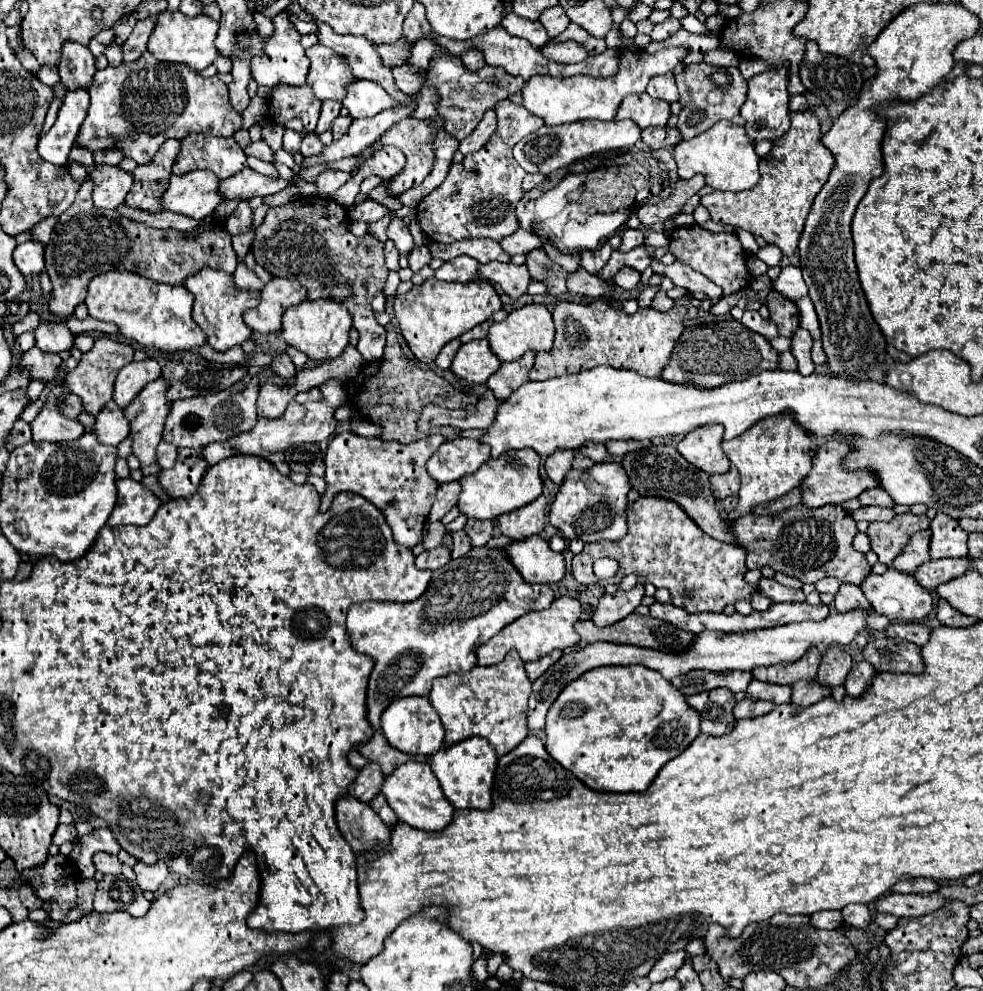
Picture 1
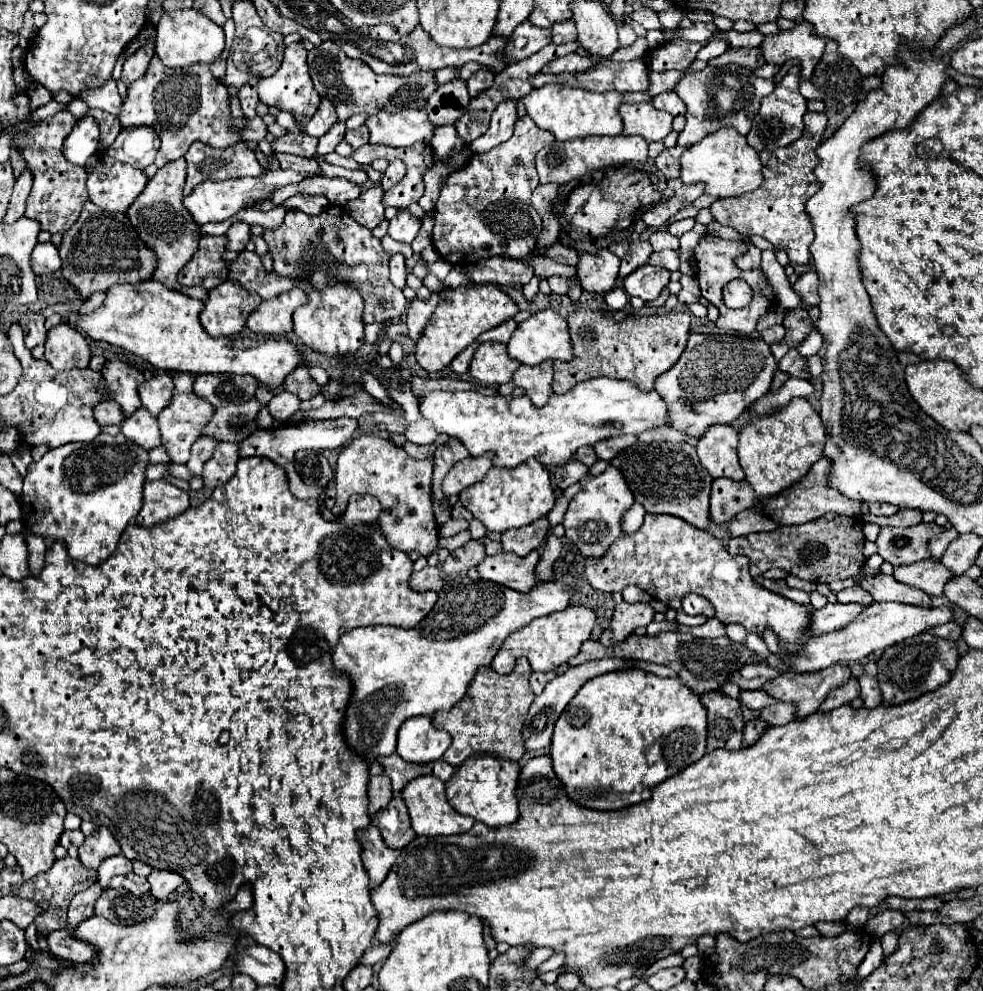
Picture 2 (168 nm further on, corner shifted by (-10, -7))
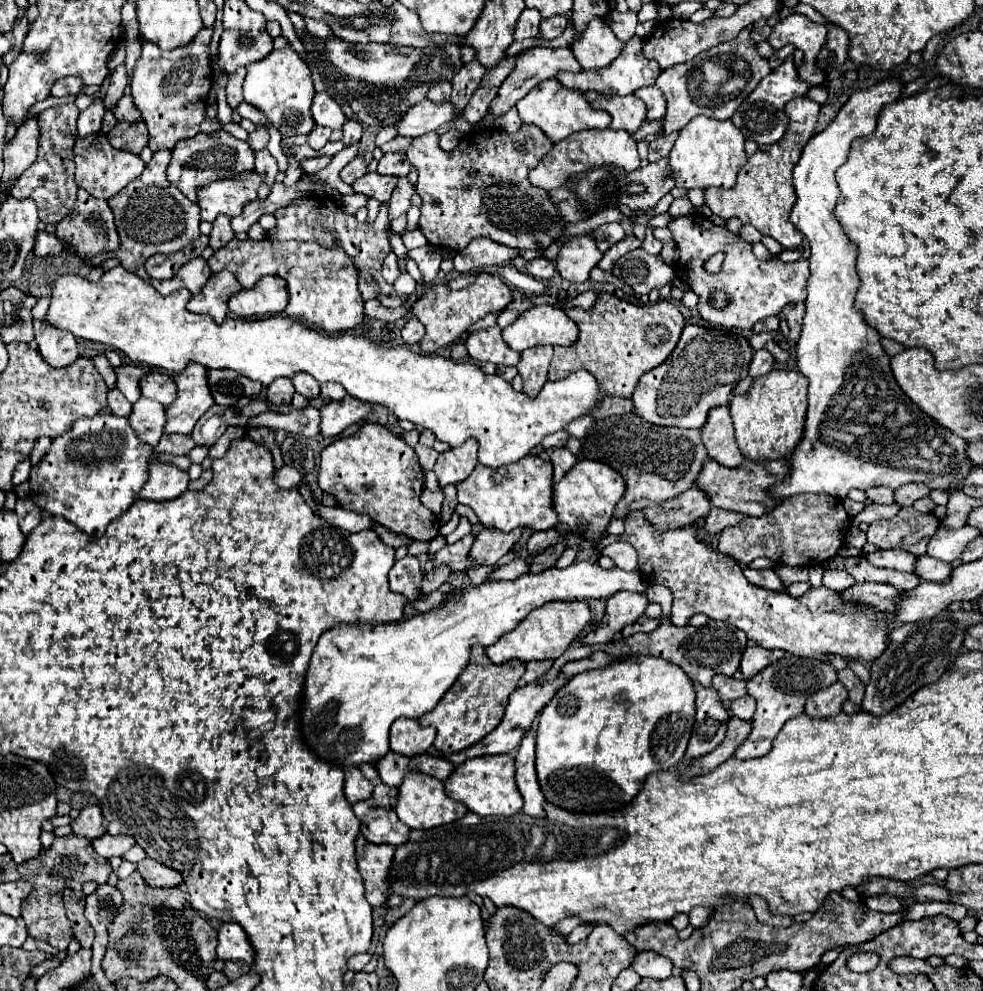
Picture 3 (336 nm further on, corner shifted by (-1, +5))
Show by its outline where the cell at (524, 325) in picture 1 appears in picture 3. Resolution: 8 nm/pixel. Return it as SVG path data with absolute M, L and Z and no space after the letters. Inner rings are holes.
M535 305L503 329L505 343L519 353L537 345L573 345L577 337L579 329L565 311L549 305Z

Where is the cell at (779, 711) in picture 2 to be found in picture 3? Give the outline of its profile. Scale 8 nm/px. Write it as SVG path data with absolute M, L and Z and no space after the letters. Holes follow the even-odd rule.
M747 695L747 697L741 697L741 699L735 699L735 701L731 703L729 711L731 711L735 717L739 717L739 719L749 721L749 719L753 717L753 713L755 713L755 699L749 697L749 695Z

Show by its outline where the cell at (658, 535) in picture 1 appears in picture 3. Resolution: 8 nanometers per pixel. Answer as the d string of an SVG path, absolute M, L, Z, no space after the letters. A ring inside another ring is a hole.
M641 511L629 513L625 533L619 541L631 543L639 553L639 573L647 583L665 585L673 593L671 623L687 625L695 613L705 613L709 619L727 621L741 629L763 649L783 649L797 657L811 657L829 661L827 655L841 655L843 659L873 663L879 653L887 649L889 633L885 611L877 611L857 601L845 601L841 593L821 587L811 587L801 597L791 597L781 591L767 591L751 585L737 561L721 555L705 541L697 539L697 529L683 527L659 533L653 529Z

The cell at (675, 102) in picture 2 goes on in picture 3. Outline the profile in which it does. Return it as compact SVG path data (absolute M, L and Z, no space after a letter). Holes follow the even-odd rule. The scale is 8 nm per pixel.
M655 85L651 87L643 87L639 91L635 91L635 97L639 97L645 105L647 105L647 115L645 121L661 121L663 113L665 113L665 101L663 95L659 93L659 89Z

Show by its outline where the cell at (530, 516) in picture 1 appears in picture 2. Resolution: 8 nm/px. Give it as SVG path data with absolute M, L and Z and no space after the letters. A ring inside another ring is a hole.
M540 517L540 521L534 521L524 529L508 529L502 533L502 547L504 551L512 551L522 557L546 541L548 527L548 517Z

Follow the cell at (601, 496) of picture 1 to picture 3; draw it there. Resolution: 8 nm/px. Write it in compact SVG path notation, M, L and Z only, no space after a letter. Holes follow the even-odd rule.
M581 459L567 473L567 477L555 485L555 511L561 523L567 523L579 537L593 543L601 533L607 531L613 507L617 505L623 491L623 477L619 477L619 473L615 473L609 465Z

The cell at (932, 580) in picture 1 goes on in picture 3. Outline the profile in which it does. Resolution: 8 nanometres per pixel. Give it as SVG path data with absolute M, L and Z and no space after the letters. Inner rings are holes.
M877 549L875 553L865 555L865 559L873 567L889 567L895 571L909 571L909 573L915 569L915 557L911 557L911 553L903 549L887 549L887 551Z

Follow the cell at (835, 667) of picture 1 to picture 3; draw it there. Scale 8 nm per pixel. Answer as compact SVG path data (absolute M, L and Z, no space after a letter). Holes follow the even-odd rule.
M835 683L827 689L819 689L807 699L805 715L813 719L827 719L841 713L841 705L847 701L847 689L841 683Z

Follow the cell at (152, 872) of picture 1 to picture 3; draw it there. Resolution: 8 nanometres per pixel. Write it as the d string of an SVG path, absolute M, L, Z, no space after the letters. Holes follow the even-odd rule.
M149 857L137 863L137 871L143 875L143 879L151 887L175 887L175 885L181 885L185 881L179 871L165 867L159 861L153 861Z

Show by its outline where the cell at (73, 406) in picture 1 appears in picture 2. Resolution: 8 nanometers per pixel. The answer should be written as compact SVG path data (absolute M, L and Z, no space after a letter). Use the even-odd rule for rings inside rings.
M112 399L100 401L94 407L94 419L98 425L120 425L124 415L120 413L120 405L116 405Z

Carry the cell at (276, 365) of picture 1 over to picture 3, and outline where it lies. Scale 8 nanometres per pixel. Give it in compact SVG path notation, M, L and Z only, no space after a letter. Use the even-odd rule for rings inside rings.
M297 373L293 377L293 385L295 385L297 393L307 397L307 399L317 399L319 397L319 383L307 373Z

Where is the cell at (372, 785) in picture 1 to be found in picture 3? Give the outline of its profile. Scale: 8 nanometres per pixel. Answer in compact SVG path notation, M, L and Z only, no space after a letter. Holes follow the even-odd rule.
M343 767L343 773L345 773L345 787L343 787L343 791L345 791L345 797L347 797L347 801L351 805L357 803L357 801L365 801L365 799L371 797L373 783L367 781L359 769L347 769L347 767Z

